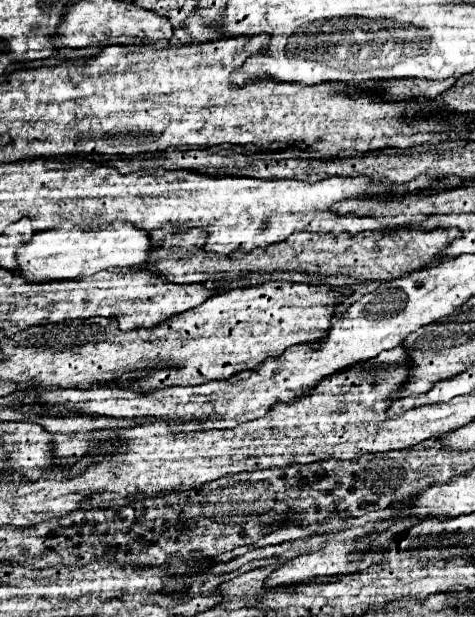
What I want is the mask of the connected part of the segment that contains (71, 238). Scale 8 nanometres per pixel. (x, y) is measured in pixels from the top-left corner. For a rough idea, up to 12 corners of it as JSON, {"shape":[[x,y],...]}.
{"shape":[[133,225],[39,231],[17,251],[25,281],[141,267]]}

